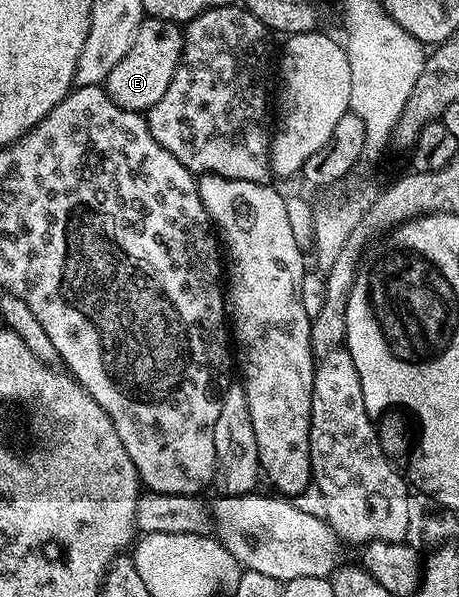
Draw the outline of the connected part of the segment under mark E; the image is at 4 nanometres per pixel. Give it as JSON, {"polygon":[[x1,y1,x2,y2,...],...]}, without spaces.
{"polygon":[[146,17,137,29,127,56,123,56,105,78,103,89,109,93,109,99,119,104,119,108,138,112,147,112,159,104,163,92,167,92,167,84,171,84,175,76,175,68,181,63,184,43,185,35,178,23]]}

